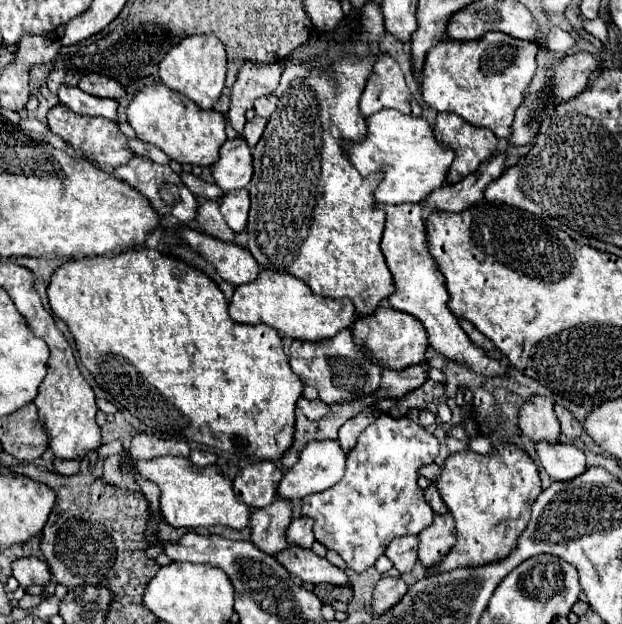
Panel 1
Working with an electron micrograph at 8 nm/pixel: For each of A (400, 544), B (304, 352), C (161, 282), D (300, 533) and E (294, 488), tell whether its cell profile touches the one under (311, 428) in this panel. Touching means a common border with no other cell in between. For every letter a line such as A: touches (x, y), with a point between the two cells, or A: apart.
A: apart
B: touches (353, 400)
C: touches (294, 433)
D: apart
E: touches (306, 445)

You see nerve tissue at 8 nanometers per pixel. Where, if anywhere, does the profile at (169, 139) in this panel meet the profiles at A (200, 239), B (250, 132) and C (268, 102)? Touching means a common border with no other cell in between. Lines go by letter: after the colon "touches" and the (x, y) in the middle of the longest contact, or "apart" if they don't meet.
A: apart
B: apart
C: apart

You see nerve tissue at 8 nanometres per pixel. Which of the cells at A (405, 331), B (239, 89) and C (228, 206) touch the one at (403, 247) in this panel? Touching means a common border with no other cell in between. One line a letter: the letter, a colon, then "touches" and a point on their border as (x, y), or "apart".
A: touches (413, 317)
B: apart
C: apart

